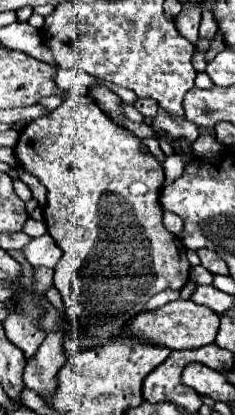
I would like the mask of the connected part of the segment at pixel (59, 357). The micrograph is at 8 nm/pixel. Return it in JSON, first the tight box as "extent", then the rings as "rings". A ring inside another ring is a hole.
{"extent":[23,332,67,396],"rings":[[[55,332],[45,338],[37,354],[27,360],[23,380],[27,388],[33,388],[39,396],[55,390],[55,374],[67,362],[67,352],[63,352],[63,334]]]}

